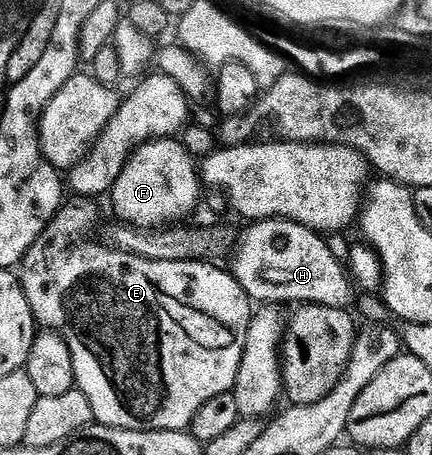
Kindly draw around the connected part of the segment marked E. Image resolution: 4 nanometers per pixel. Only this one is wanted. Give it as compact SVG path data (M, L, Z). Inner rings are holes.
M84 197L74 201L78 202L67 201L63 205L36 245L27 252L20 266L22 290L34 313L35 323L47 331L58 334L68 344L72 356L75 387L84 396L88 396L88 404L92 404L94 422L97 425L111 426L117 430L186 430L192 424L196 412L200 412L200 408L204 408L204 404L208 404L212 396L233 391L250 331L252 301L231 271L226 268L221 270L222 266L213 261L154 262L152 259L142 258L114 246L113 250L110 246L93 246L90 242L78 242L85 234L93 232L94 225L98 222L99 203Z

